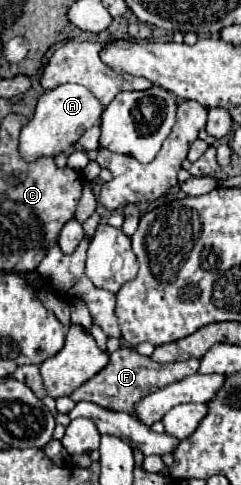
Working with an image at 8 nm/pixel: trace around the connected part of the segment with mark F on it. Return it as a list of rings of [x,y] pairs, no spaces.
[[[121,346],[119,350],[111,352],[111,362],[97,374],[93,376],[91,380],[87,380],[83,386],[79,386],[69,398],[73,402],[81,402],[81,400],[87,400],[87,402],[95,402],[103,408],[109,408],[109,410],[117,410],[117,412],[131,412],[131,404],[133,400],[149,394],[149,392],[155,392],[167,384],[173,384],[173,382],[179,382],[183,380],[185,376],[189,374],[195,374],[199,370],[199,360],[191,358],[191,360],[185,360],[185,362],[171,362],[171,364],[157,364],[153,362],[149,356],[141,356],[135,352],[135,348],[129,348],[129,346]]]

